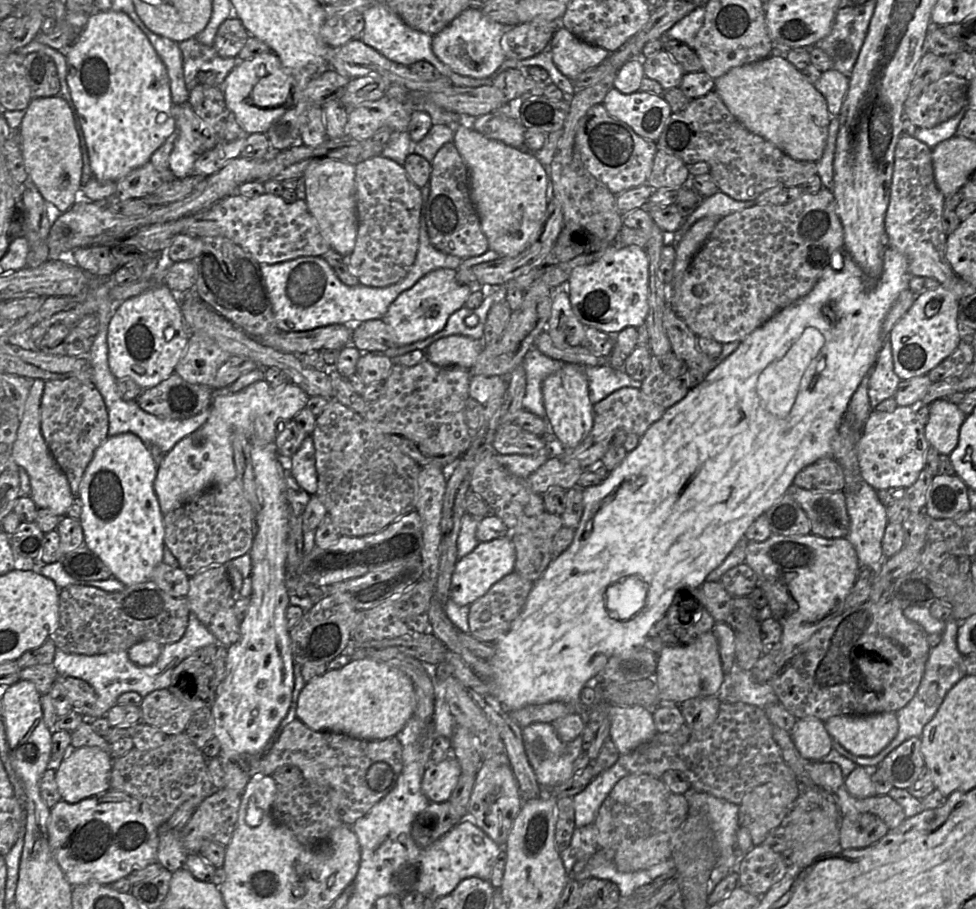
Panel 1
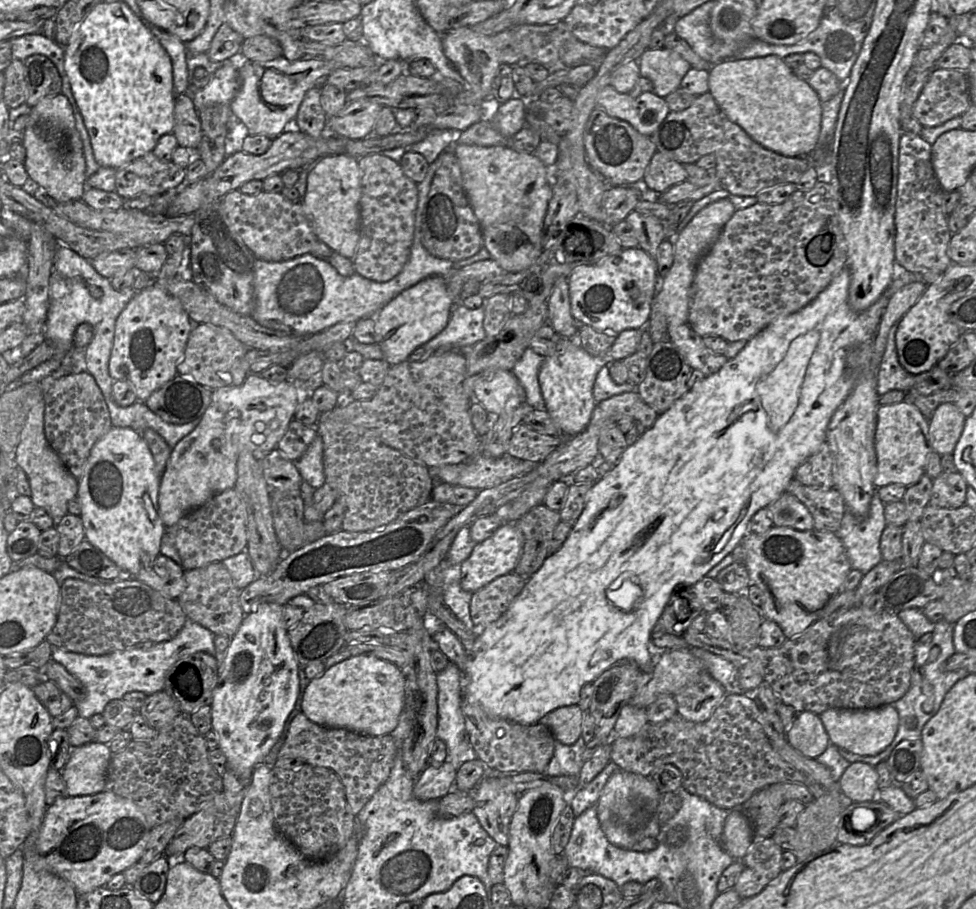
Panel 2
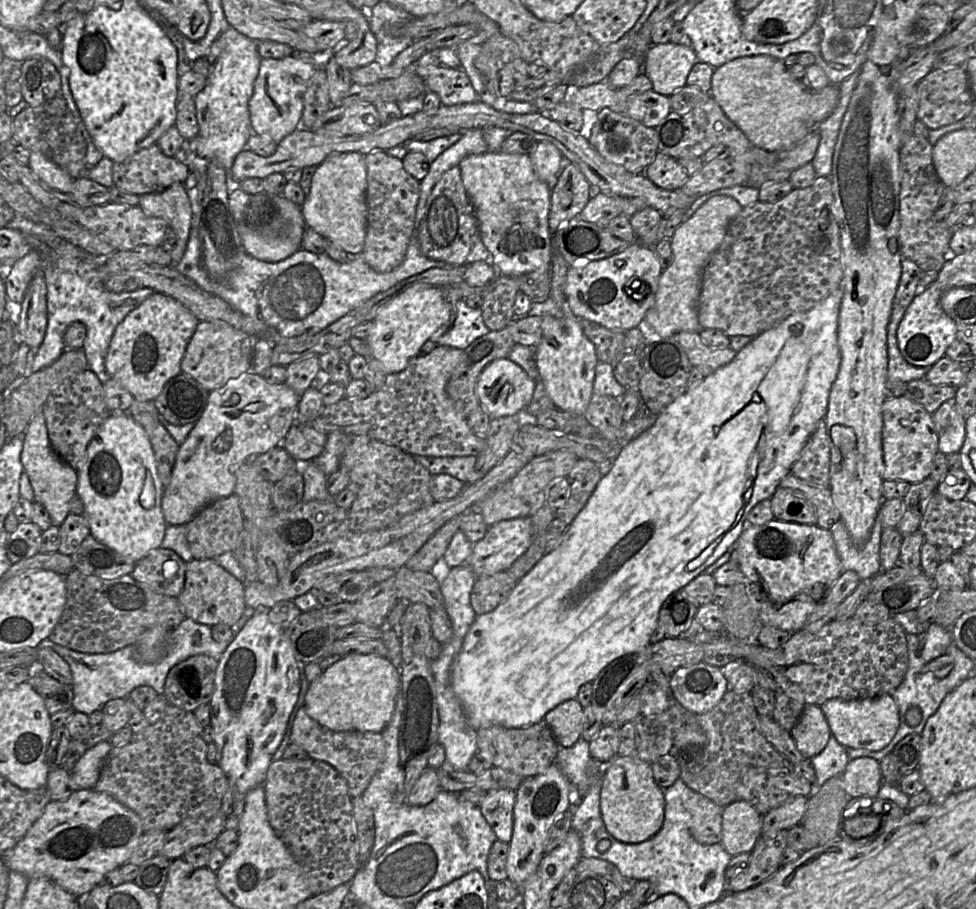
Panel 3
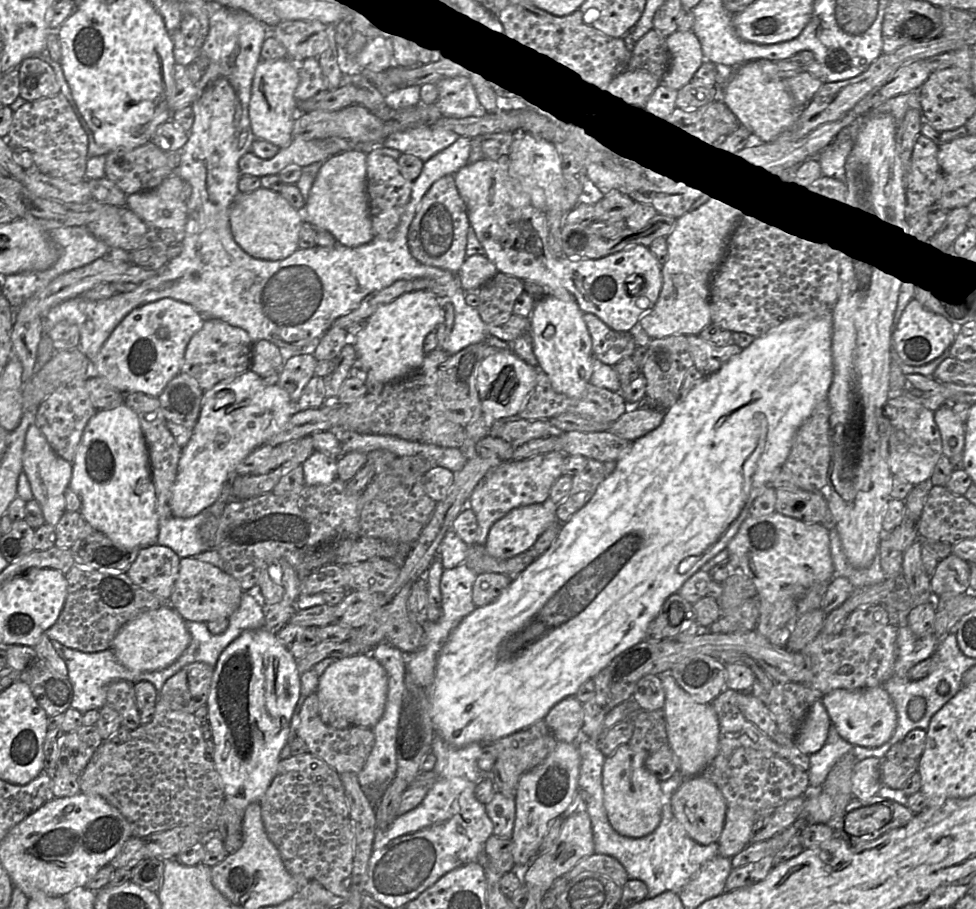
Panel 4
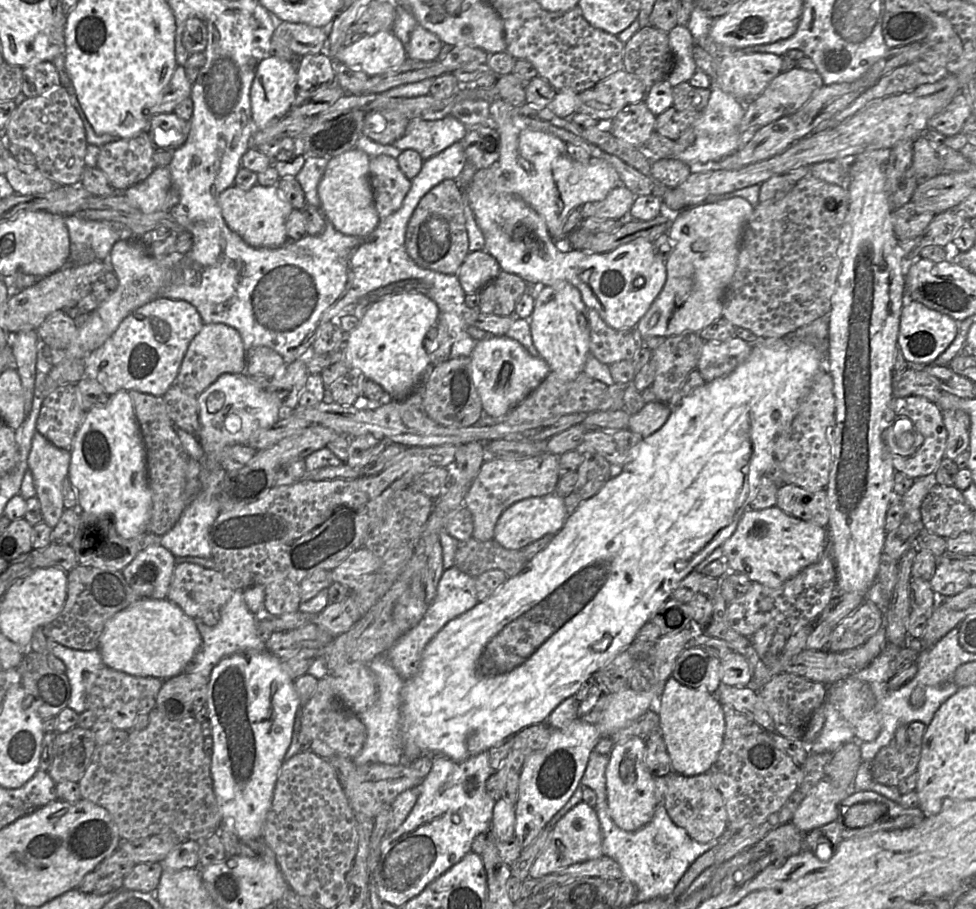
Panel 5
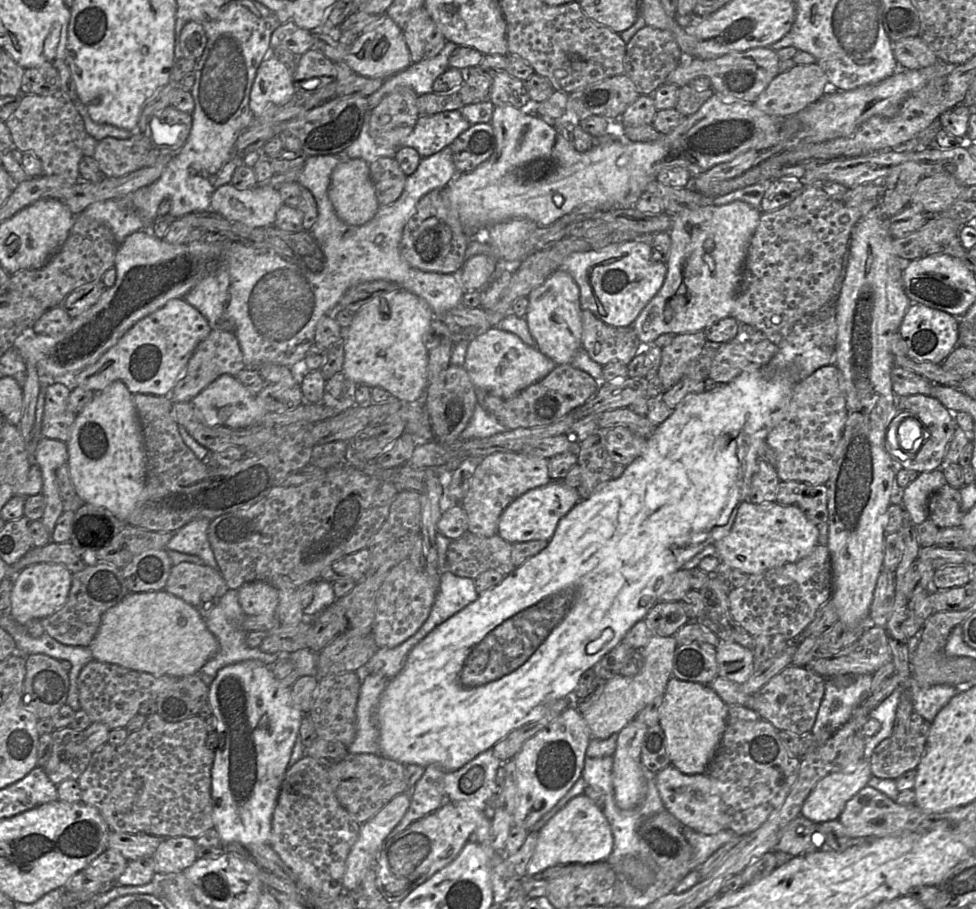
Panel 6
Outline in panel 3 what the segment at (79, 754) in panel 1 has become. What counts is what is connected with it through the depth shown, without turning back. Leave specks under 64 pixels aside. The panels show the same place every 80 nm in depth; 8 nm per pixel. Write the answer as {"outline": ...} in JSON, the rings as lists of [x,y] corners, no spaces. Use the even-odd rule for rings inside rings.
{"outline":[[[101,741],[82,755],[71,771],[75,790],[95,787],[111,747],[110,741]]]}

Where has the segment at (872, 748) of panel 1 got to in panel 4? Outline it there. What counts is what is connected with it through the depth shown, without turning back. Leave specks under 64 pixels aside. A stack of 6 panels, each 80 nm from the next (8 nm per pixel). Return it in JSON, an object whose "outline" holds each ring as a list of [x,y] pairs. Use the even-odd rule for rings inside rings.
{"outline":[[[882,686],[835,689],[824,695],[822,702],[839,735],[853,746],[879,747],[890,739],[896,729],[897,712],[890,695]]]}

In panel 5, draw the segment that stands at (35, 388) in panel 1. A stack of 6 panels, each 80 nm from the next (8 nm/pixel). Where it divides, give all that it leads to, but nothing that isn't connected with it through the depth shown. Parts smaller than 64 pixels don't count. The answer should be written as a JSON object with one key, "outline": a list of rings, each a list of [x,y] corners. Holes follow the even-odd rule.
{"outline":[[[39,431],[32,439],[28,468],[33,474],[43,521],[52,529],[65,511],[62,485],[71,463],[71,452],[53,445]]]}

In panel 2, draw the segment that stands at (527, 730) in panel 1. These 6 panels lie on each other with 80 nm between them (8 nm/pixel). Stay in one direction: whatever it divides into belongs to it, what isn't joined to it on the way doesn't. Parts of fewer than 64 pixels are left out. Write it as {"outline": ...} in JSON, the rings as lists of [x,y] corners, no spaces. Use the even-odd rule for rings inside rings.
{"outline":[[[582,735],[572,745],[565,745],[555,740],[554,754],[549,761],[544,775],[547,777],[571,776],[577,778],[583,766],[582,755],[586,743]]]}

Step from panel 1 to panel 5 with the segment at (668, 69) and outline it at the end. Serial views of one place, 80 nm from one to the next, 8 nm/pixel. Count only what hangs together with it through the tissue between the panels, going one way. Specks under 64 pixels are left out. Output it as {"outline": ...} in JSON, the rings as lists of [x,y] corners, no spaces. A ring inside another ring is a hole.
{"outline":[[[676,25],[668,32],[669,46],[674,57],[674,66],[667,77],[672,87],[688,82],[697,70],[693,57],[695,40],[687,26]]]}

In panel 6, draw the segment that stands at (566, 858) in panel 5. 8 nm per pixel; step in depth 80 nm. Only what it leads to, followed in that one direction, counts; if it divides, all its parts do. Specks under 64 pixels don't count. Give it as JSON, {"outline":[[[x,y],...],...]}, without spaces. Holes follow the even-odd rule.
{"outline":[[[583,793],[571,799],[541,828],[535,852],[527,866],[527,876],[539,874],[557,865],[607,861],[613,844],[611,826],[602,809]]]}

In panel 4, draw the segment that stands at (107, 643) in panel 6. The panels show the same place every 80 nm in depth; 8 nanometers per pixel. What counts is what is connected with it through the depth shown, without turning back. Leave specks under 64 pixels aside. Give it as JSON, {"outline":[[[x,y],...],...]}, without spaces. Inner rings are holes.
{"outline":[[[170,604],[141,614],[125,624],[115,636],[111,649],[118,661],[132,671],[158,671],[173,664],[191,641],[186,621]]]}

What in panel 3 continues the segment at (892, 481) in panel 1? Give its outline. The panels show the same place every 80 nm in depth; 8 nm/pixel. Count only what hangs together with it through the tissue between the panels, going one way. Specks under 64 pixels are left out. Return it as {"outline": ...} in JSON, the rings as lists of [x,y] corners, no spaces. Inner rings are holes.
{"outline":[[[905,395],[886,398],[882,405],[882,450],[884,480],[901,480],[910,484],[922,482],[930,476],[932,461],[938,448],[938,433],[932,414],[921,404]]]}

